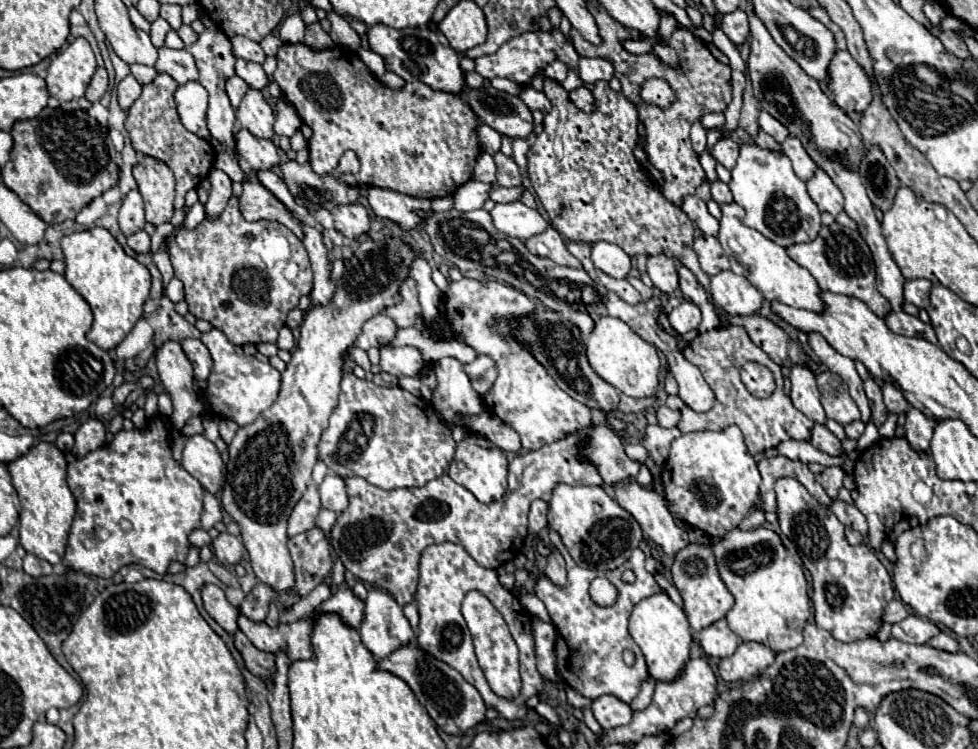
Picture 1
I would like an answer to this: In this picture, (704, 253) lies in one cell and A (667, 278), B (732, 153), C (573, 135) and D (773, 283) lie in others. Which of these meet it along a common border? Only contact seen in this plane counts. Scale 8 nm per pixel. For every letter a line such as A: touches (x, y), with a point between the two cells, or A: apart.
A: apart
B: apart
C: touches (697, 257)
D: touches (724, 252)

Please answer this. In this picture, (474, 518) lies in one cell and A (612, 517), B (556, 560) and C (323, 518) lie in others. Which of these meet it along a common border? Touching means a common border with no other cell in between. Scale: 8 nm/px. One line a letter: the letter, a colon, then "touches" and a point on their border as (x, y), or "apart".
A: touches (573, 485)
B: apart
C: touches (333, 524)

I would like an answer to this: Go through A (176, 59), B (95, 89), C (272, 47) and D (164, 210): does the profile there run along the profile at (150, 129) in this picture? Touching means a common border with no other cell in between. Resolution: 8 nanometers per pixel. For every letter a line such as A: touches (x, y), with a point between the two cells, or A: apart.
A: touches (169, 76)
B: apart
C: apart
D: touches (168, 168)

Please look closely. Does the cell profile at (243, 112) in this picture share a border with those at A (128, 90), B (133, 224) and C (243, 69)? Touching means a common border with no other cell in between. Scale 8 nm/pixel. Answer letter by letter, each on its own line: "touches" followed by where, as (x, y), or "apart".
A: apart
B: apart
C: touches (256, 89)

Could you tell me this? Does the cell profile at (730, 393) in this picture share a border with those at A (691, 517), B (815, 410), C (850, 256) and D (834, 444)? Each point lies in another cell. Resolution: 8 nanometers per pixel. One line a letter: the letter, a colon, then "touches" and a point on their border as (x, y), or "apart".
A: touches (742, 436)
B: touches (800, 411)
C: apart
D: touches (810, 431)

